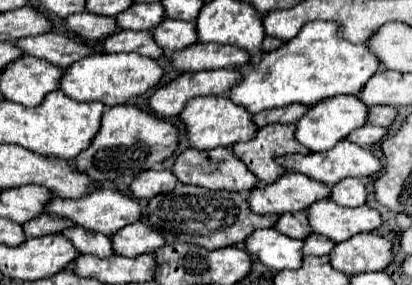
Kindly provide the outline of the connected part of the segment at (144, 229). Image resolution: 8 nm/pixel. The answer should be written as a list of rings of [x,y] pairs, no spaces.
[[[144,223],[126,225],[118,233],[114,233],[110,239],[112,239],[112,249],[116,251],[116,255],[124,255],[124,257],[150,253],[150,251],[156,251],[156,247],[164,245],[162,233]]]

